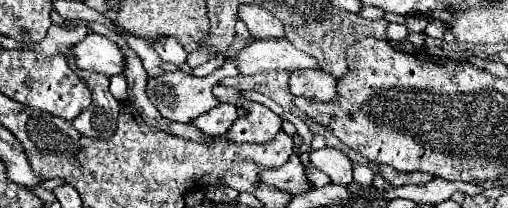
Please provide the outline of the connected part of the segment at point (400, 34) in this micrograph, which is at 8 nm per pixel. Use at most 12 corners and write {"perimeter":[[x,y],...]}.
{"perimeter":[[389,23],[387,39],[401,41],[409,32],[405,24]]}

